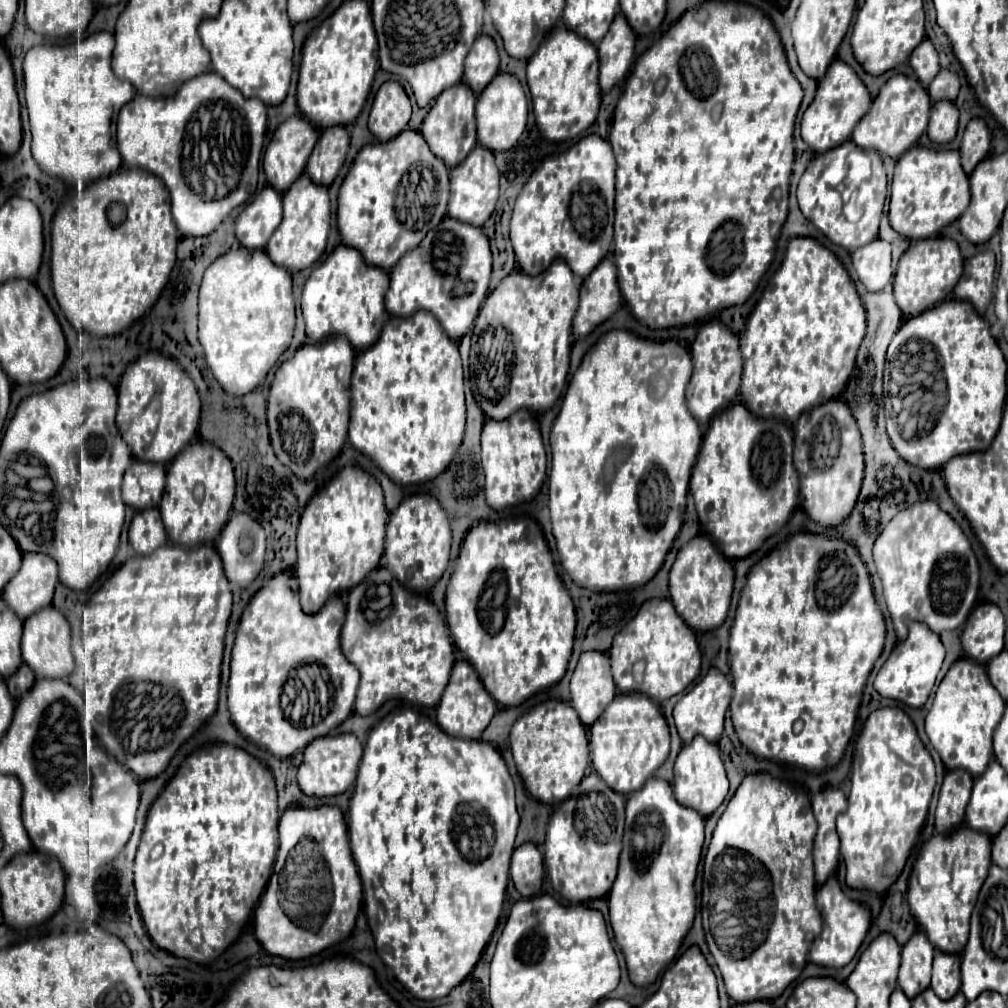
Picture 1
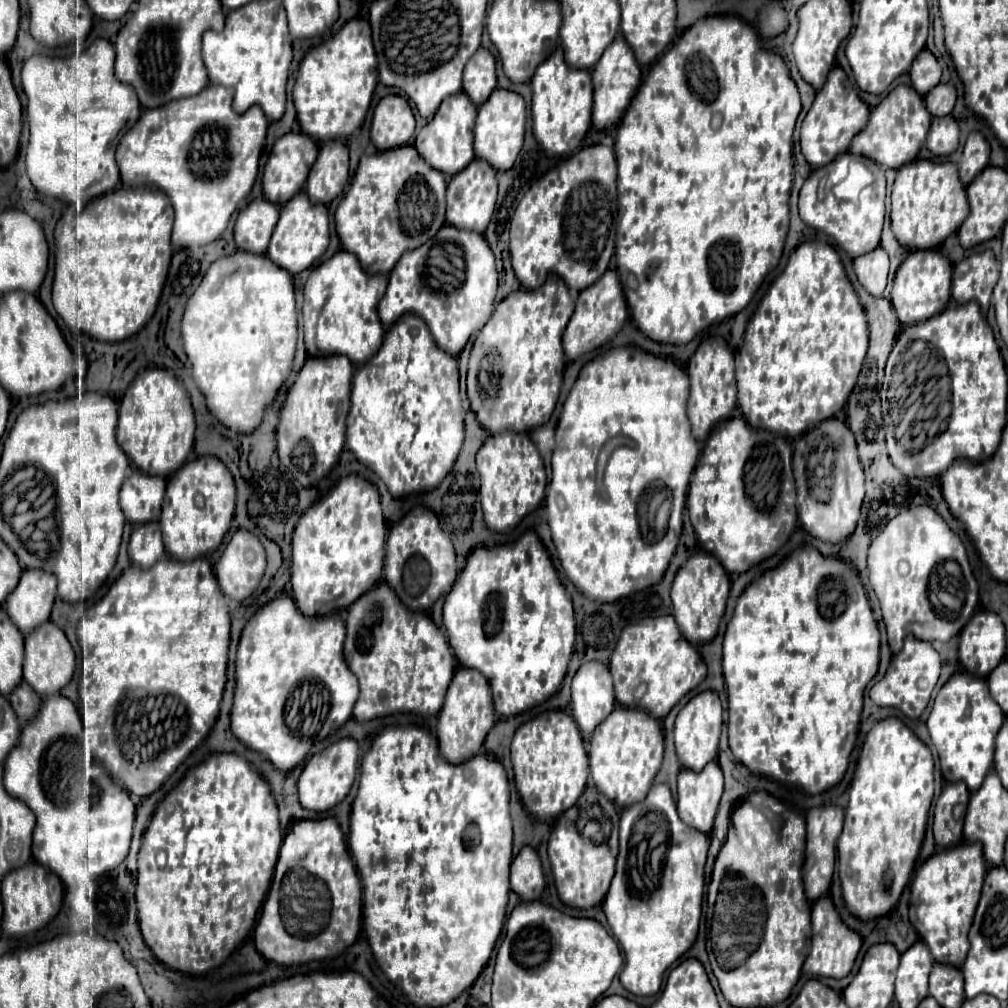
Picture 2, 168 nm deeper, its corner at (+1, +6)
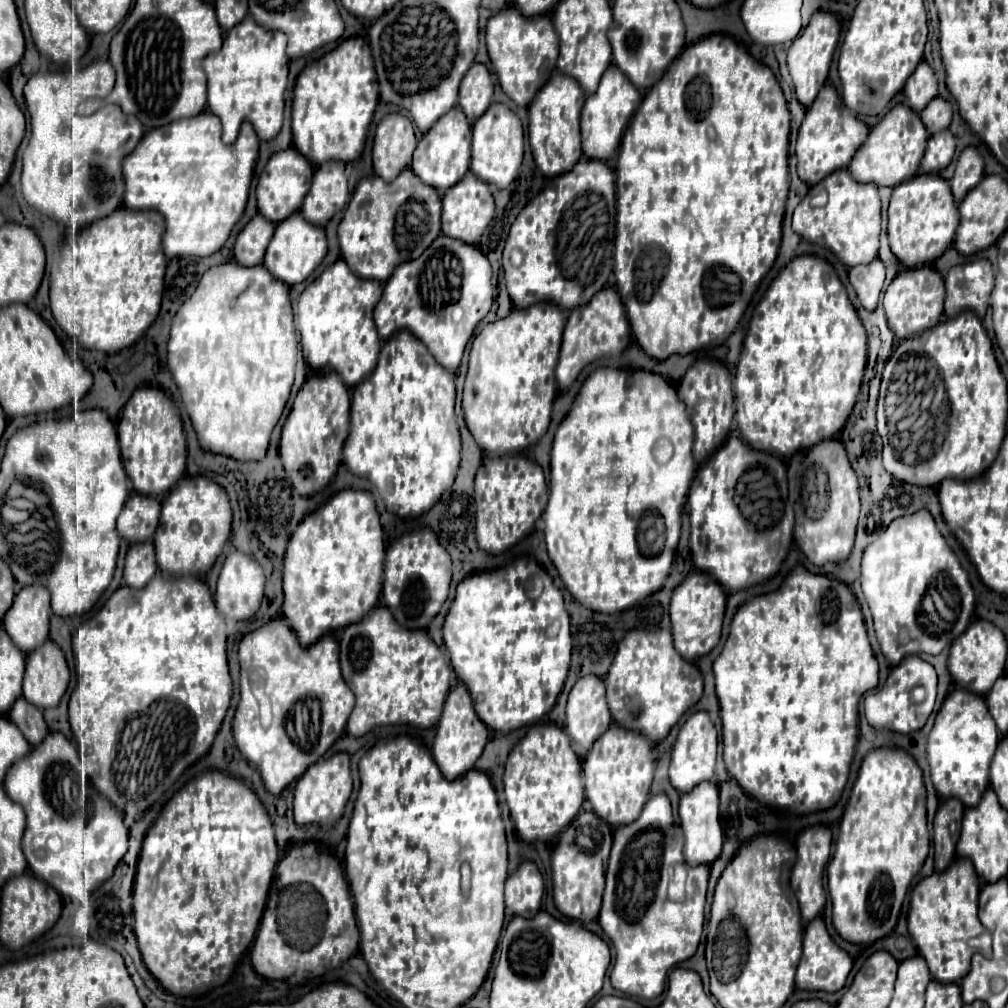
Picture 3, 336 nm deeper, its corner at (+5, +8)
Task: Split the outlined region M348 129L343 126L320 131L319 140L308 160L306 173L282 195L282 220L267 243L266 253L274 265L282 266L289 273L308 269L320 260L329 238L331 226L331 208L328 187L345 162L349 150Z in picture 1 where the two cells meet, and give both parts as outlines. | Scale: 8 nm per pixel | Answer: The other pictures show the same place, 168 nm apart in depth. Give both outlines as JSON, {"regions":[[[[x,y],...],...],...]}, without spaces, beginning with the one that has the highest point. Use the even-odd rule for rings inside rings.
{"regions":[[[[343,126],[320,131],[319,140],[306,167],[307,176],[318,186],[329,187],[345,162],[349,150],[348,129]]],[[[307,173],[282,195],[282,220],[267,243],[266,253],[274,265],[282,266],[289,273],[308,269],[320,260],[329,238],[331,226],[331,208],[328,187],[311,182]]]]}

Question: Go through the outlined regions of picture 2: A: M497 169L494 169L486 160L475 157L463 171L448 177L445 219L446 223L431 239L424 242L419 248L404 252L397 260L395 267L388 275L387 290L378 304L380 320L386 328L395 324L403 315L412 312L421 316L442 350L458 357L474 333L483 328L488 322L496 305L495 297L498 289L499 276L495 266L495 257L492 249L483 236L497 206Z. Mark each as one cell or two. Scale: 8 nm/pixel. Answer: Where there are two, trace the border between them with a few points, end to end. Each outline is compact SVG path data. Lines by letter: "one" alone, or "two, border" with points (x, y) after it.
A: two, border (446, 223), (464, 230), (478, 231), (482, 234)

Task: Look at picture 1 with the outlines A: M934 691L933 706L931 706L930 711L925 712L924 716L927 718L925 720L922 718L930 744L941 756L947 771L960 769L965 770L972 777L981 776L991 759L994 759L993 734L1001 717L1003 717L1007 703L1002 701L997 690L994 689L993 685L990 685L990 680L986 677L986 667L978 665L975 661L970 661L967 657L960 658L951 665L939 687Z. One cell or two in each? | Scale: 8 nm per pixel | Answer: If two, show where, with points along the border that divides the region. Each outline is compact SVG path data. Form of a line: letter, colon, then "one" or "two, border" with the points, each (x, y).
A: one

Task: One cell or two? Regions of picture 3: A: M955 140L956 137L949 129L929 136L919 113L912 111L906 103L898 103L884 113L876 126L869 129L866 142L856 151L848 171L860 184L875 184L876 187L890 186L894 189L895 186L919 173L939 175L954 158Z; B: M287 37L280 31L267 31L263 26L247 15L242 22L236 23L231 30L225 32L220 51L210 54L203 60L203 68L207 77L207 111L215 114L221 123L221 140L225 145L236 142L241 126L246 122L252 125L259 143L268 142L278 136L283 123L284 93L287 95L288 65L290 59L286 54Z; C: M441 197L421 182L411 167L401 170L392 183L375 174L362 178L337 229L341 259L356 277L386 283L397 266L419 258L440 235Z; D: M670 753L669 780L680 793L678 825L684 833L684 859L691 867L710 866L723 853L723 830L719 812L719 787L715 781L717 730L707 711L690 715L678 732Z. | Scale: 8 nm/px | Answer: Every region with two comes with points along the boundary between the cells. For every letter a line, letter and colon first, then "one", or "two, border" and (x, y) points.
A: two, border (929, 136), (920, 160), (919, 172)
B: one
C: one
D: two, border (713, 782), (711, 780), (701, 781), (690, 791), (681, 795)

